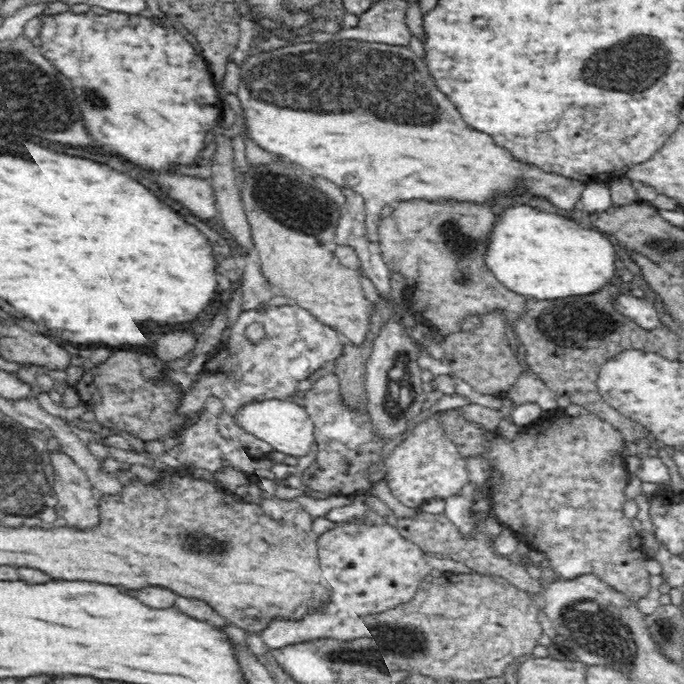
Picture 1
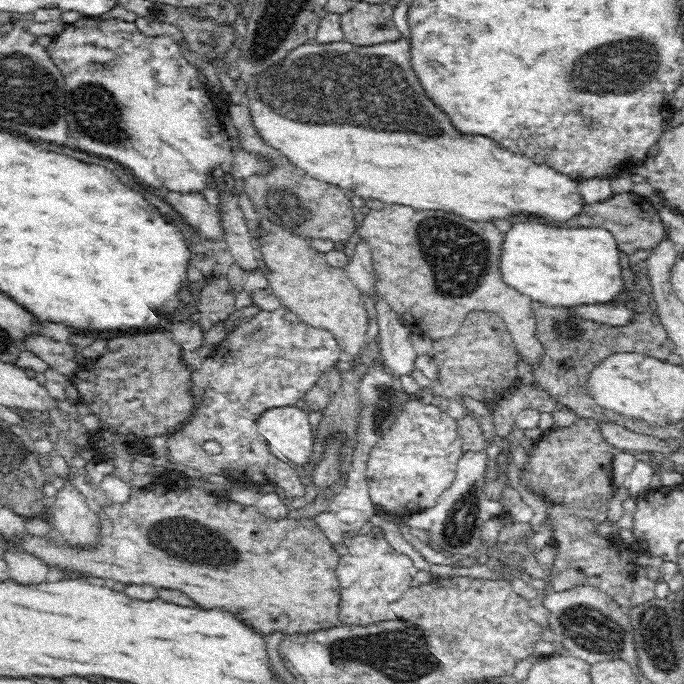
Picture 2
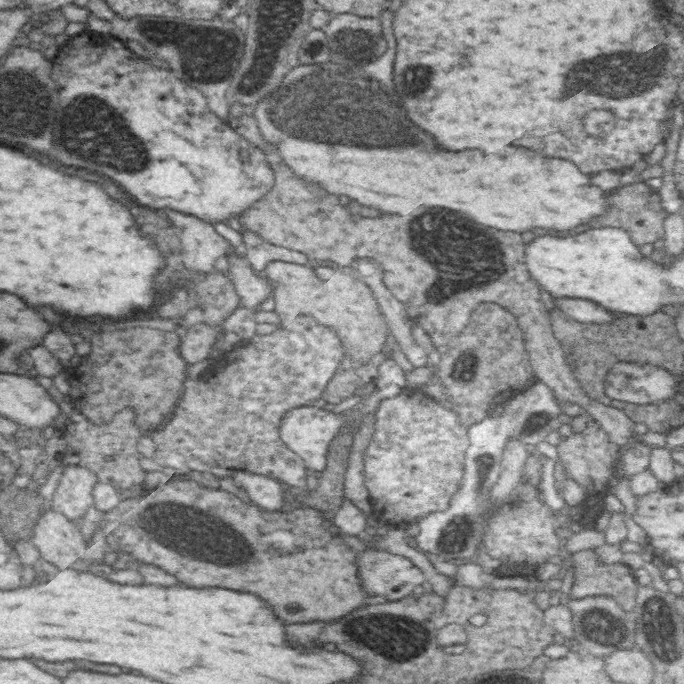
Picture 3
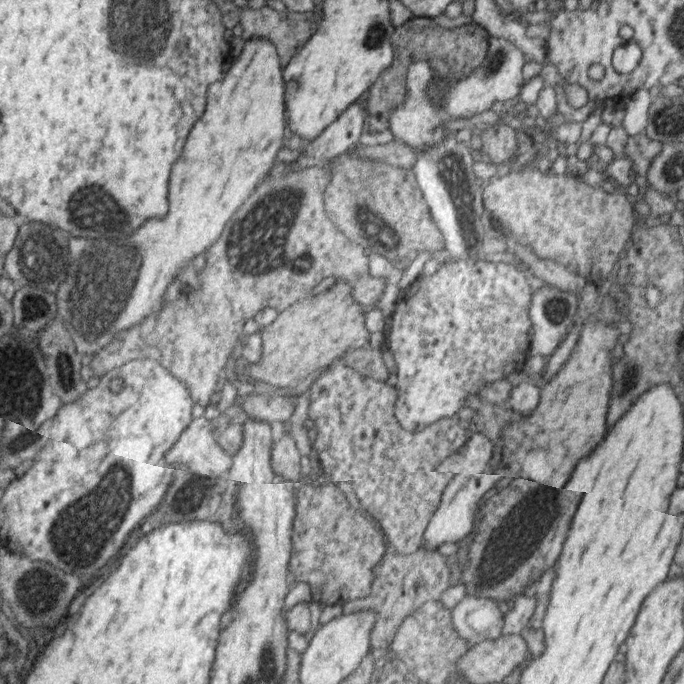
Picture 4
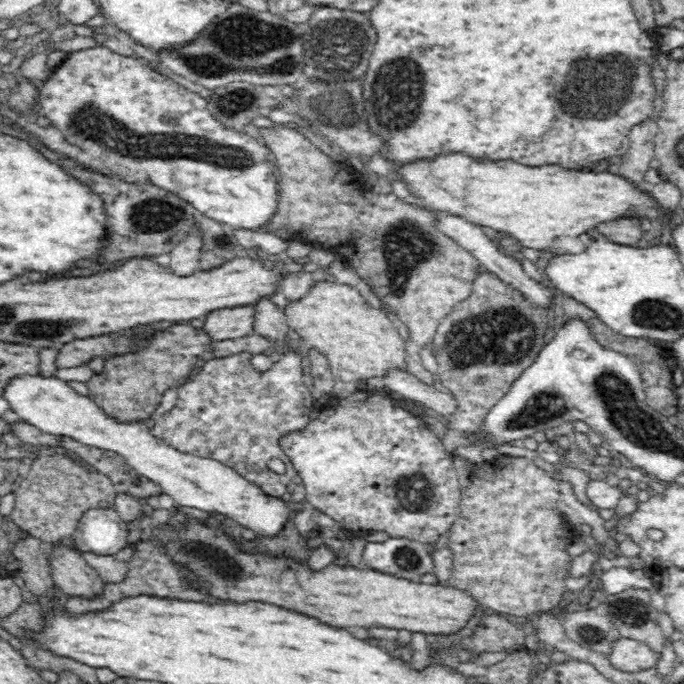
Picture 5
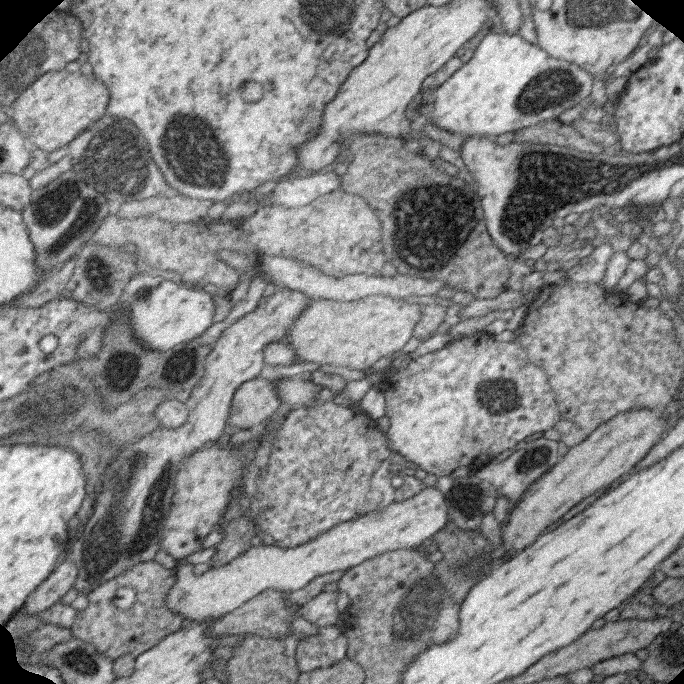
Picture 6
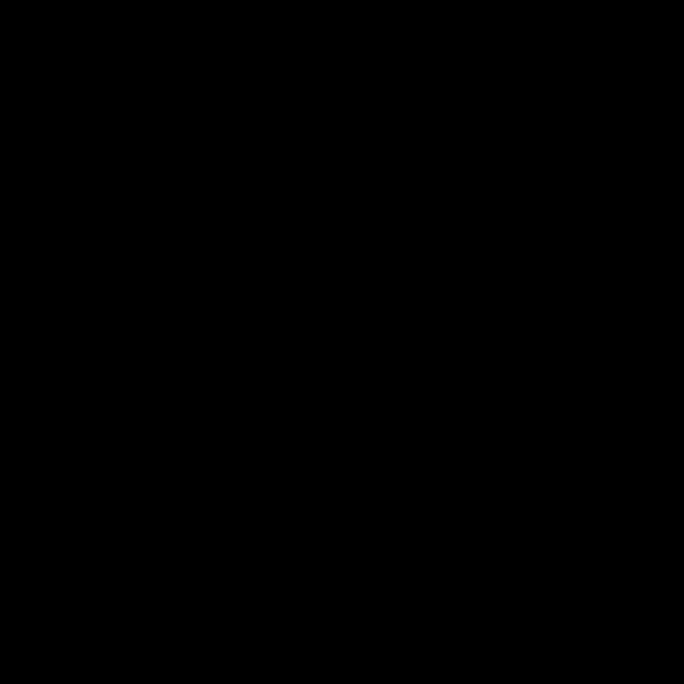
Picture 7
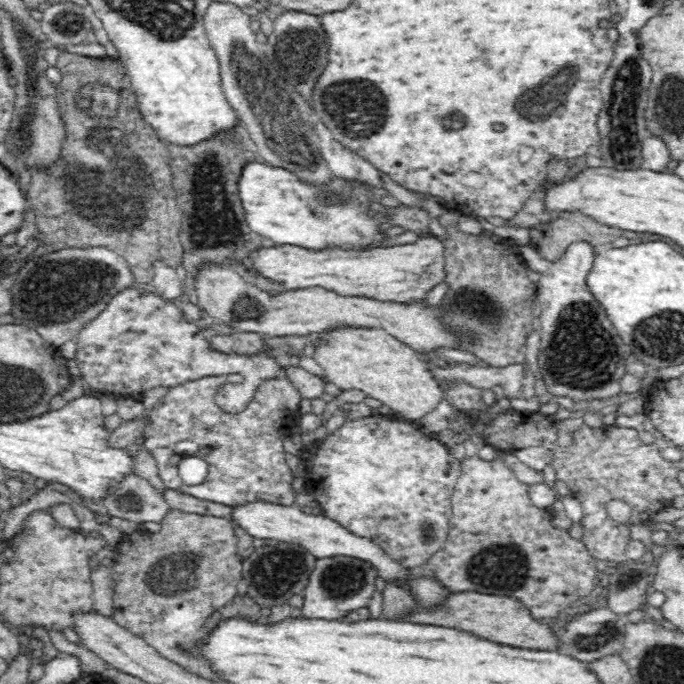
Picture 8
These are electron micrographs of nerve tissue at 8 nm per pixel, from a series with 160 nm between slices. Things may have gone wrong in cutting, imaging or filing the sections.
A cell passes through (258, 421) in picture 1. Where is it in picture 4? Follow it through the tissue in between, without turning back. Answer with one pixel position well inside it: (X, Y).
(453, 333)

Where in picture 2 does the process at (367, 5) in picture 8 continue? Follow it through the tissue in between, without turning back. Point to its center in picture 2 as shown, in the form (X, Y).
(501, 19)

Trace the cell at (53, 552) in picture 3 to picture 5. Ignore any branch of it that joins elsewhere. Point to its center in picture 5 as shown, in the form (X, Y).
(77, 580)

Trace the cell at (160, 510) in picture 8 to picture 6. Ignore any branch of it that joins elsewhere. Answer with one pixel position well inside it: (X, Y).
(322, 610)

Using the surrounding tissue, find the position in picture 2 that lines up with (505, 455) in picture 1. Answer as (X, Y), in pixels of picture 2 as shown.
(504, 459)

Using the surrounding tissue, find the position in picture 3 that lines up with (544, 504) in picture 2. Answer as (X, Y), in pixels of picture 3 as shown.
(559, 504)

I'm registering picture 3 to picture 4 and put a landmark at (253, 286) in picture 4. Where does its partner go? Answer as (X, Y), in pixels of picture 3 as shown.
(384, 246)

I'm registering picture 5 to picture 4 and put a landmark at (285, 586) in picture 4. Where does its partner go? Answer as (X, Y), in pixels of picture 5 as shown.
(91, 335)

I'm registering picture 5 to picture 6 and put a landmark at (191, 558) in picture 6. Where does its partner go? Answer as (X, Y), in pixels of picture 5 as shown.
(81, 376)

